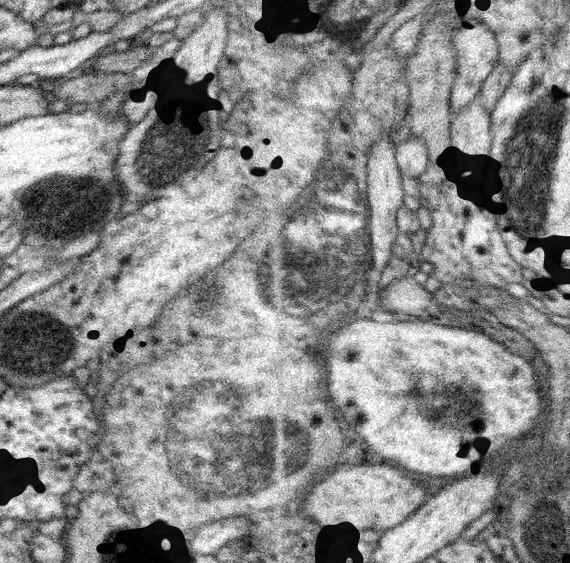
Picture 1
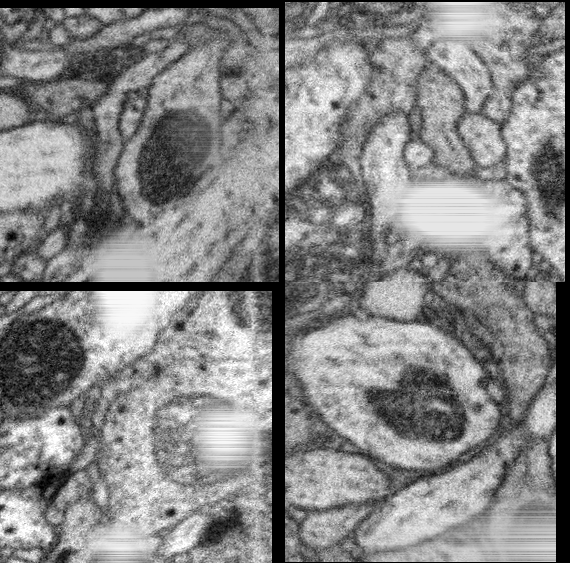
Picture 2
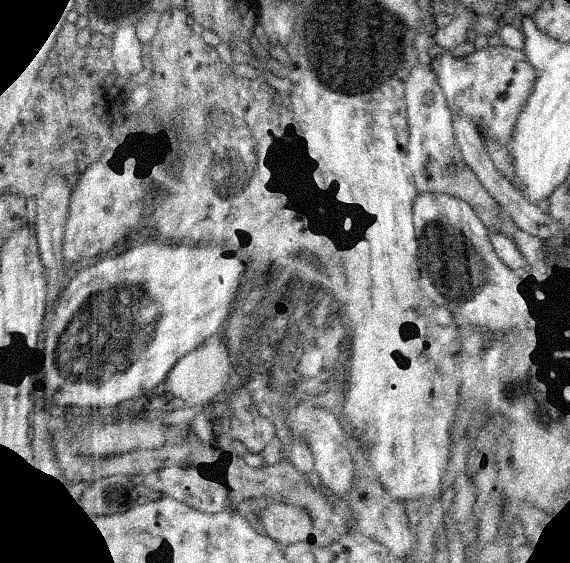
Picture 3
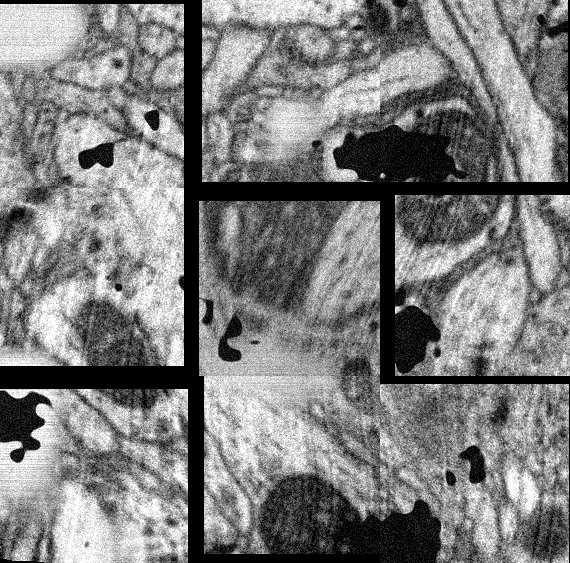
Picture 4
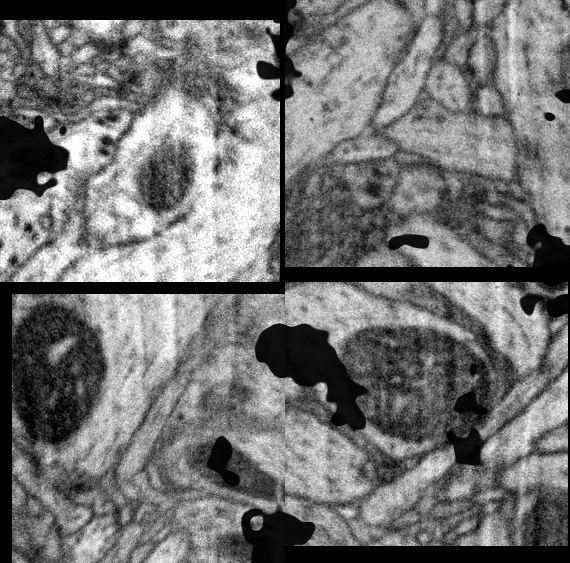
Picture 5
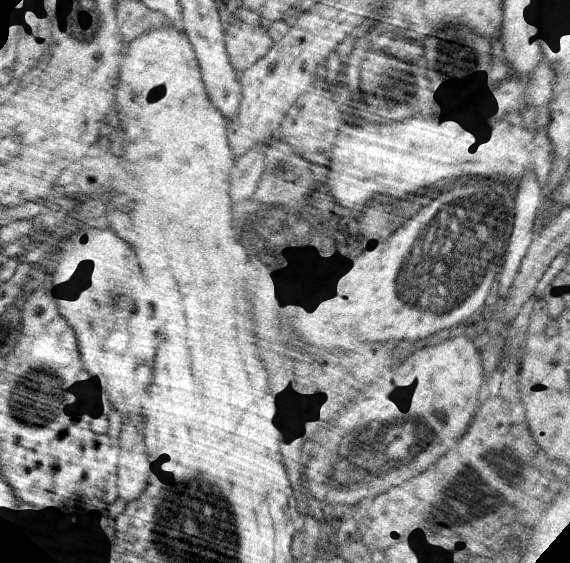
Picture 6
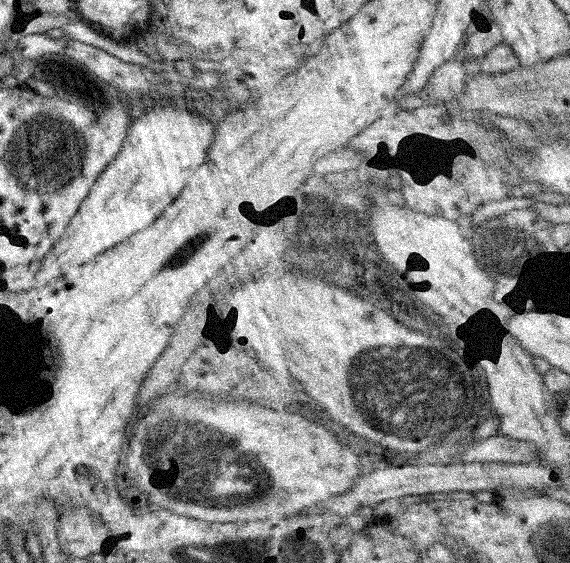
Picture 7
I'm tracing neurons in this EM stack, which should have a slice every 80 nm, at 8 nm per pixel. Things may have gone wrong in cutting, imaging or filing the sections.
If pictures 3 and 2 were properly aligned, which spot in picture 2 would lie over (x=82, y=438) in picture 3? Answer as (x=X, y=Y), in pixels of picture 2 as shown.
(x=503, y=352)

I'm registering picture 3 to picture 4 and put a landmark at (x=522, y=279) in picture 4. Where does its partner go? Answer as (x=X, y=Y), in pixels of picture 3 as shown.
(x=79, y=214)

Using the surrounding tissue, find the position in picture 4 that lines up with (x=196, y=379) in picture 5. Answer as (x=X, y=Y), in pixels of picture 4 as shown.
(x=339, y=403)

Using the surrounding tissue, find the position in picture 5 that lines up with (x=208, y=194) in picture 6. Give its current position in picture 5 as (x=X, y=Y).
(x=312, y=141)

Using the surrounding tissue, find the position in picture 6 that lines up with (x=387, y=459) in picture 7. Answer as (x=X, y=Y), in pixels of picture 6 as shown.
(x=475, y=319)

